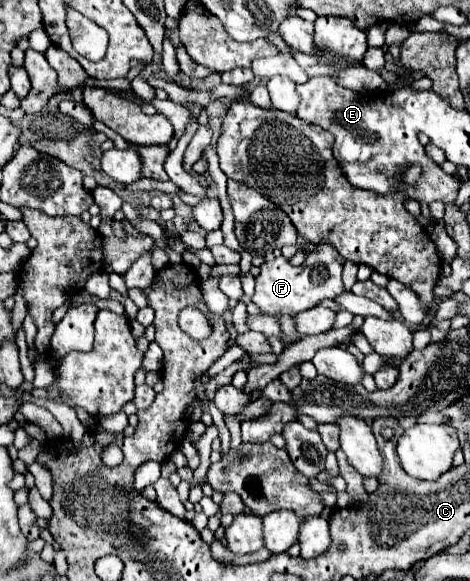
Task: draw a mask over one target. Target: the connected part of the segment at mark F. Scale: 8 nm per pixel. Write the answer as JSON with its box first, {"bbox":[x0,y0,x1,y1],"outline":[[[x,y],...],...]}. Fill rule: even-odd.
{"bbox":[253,244,345,314],"outline":[[[319,244],[319,254],[313,254],[307,258],[305,264],[293,266],[283,256],[269,258],[263,266],[259,276],[255,278],[255,294],[253,302],[267,314],[297,314],[307,308],[317,306],[325,298],[337,298],[345,292],[343,280],[341,280],[341,268],[343,268],[343,256],[329,244]]]}

